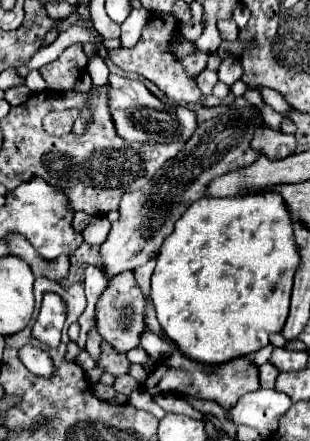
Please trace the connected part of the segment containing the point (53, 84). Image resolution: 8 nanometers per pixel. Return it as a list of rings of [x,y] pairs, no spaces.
[[[72,44],[58,60],[42,66],[40,72],[50,90],[70,90],[86,72],[86,54],[80,44]]]

